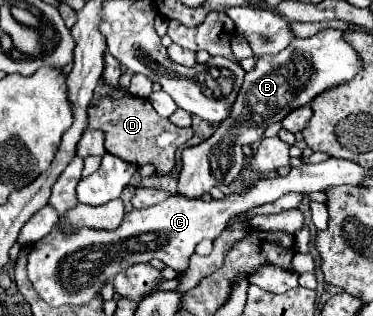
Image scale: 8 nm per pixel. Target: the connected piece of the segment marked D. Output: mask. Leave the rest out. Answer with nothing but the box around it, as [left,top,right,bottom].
[88,98,192,174]

